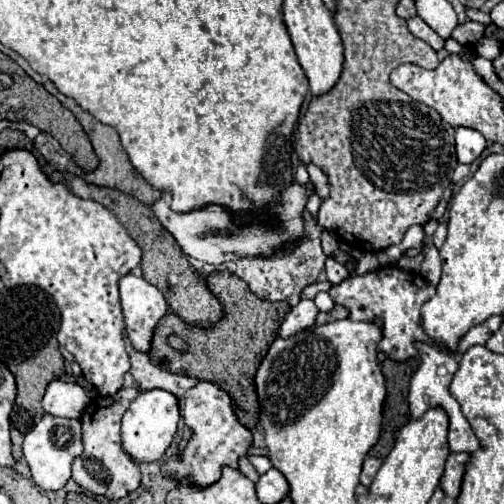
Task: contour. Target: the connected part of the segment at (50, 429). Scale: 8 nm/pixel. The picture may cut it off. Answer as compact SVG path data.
M44 416L24 438L24 458L28 460L30 472L34 482L42 490L60 490L72 478L72 462L84 450L82 446L82 424L78 418L58 418L58 416Z

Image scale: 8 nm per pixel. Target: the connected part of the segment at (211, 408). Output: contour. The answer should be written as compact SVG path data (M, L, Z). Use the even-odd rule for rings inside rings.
M198 382L184 394L182 418L184 424L192 430L192 438L180 454L170 456L166 462L160 464L164 478L170 478L174 482L188 478L190 484L198 488L212 486L220 480L222 466L238 468L240 458L246 456L252 446L252 432L240 424L230 396L214 382Z

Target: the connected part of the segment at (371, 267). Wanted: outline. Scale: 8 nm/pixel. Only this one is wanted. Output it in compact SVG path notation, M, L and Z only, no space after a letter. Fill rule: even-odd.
M366 252L360 260L358 260L358 266L354 272L350 272L350 276L364 276L368 272L374 272L380 268L380 262L378 262L378 256L374 252Z

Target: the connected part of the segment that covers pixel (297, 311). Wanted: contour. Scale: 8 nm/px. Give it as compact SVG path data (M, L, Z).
M310 298L300 300L300 304L294 306L288 312L286 320L282 322L280 336L294 336L296 332L300 332L304 328L310 328L316 322L316 314L318 314L318 308L316 308L314 300L310 300Z

